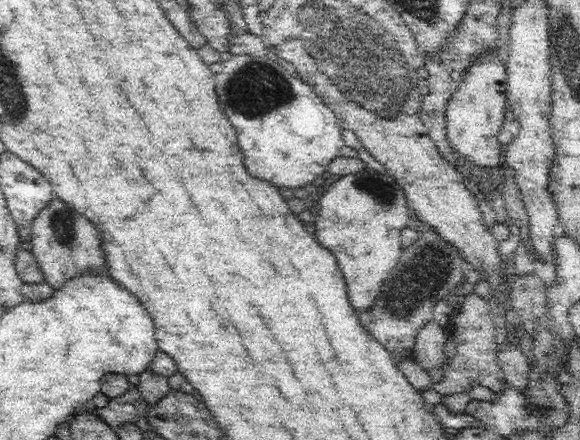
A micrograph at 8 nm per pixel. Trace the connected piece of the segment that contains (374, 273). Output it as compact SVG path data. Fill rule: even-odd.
M366 167L362 172L342 176L319 200L316 238L338 258L344 275L350 304L358 313L374 306L384 279L396 266L404 248L401 233L413 218L403 189L387 174L377 174Z

